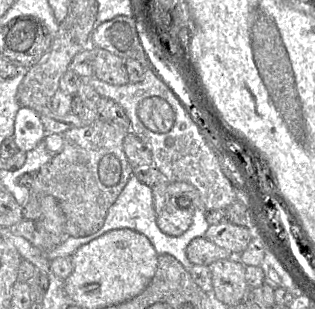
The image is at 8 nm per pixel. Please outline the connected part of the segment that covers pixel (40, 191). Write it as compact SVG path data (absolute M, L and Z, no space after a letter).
M103 119L64 132L62 151L38 171L25 174L20 179L20 184L28 184L30 190L28 203L23 207L23 217L36 221L41 197L51 195L65 215L65 237L85 237L98 231L109 208L133 175L133 168L123 149L126 135L127 131L122 126Z

